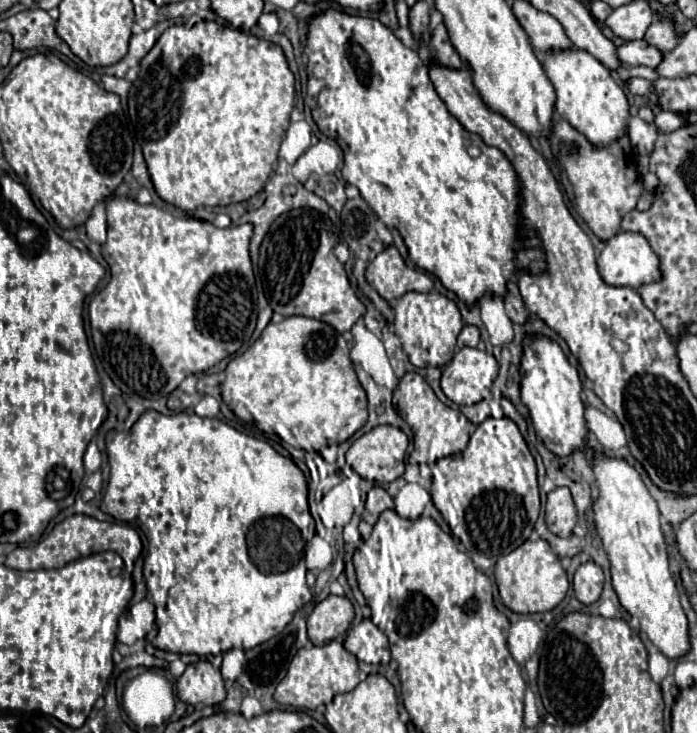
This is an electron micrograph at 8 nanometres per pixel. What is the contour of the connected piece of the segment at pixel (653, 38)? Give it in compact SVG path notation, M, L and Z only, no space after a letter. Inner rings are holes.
M655 21L645 37L643 37L649 45L655 45L659 51L669 53L671 49L675 49L677 45L677 37L675 37L675 25L671 21Z

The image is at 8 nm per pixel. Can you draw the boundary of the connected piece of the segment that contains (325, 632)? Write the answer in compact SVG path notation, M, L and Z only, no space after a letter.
M329 595L315 605L307 617L307 631L313 645L323 645L339 635L345 635L353 621L353 605L347 597Z

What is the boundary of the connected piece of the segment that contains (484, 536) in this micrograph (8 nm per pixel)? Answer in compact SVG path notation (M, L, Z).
M485 419L461 453L439 459L431 471L433 505L467 551L477 549L487 557L499 557L517 549L533 533L539 517L537 467L511 419Z

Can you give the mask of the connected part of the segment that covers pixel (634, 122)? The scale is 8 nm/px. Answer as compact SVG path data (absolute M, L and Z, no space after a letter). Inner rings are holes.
M631 117L629 121L629 141L631 147L637 151L637 155L651 155L651 149L655 147L657 127L653 123L645 123L639 117Z

